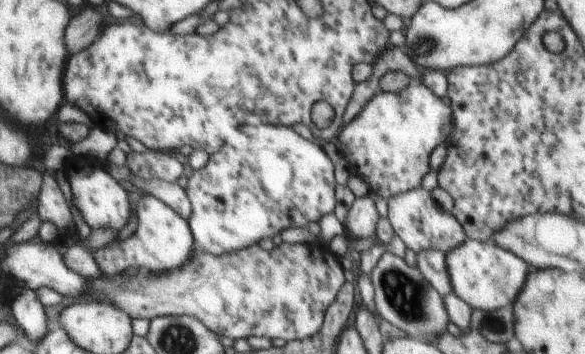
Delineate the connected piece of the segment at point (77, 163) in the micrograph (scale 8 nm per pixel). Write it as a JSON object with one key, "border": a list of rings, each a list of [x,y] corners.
{"border":[[[75,156],[73,159],[74,171],[69,177],[69,183],[72,191],[74,205],[79,210],[80,216],[84,223],[90,229],[98,229],[98,227],[111,226],[117,228],[118,232],[128,219],[128,201],[126,201],[126,193],[124,189],[98,165],[92,165],[82,156]]]}

